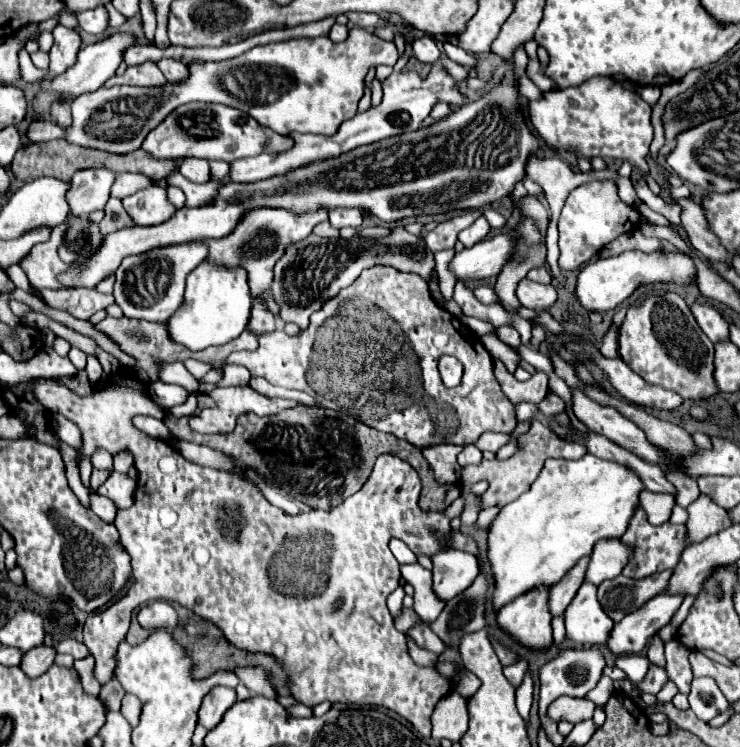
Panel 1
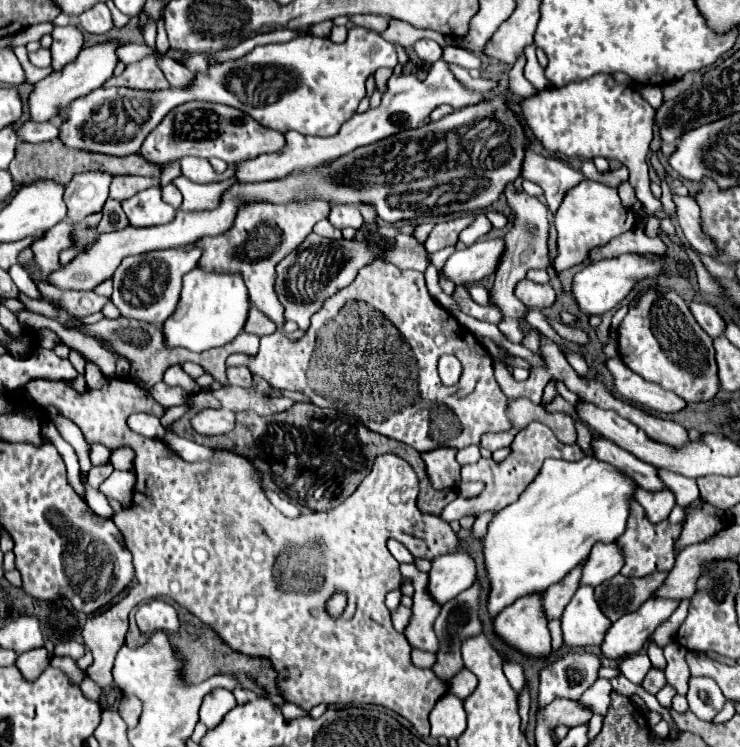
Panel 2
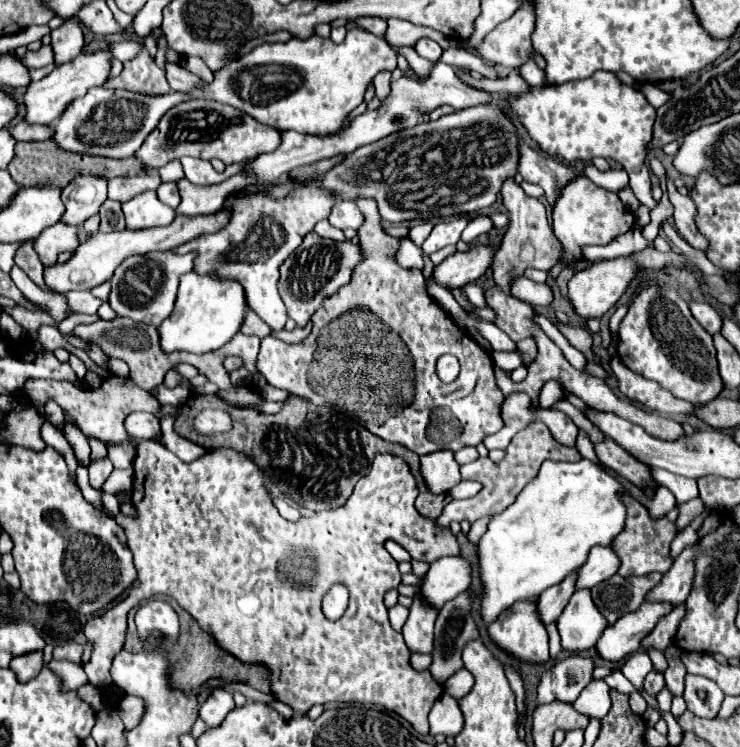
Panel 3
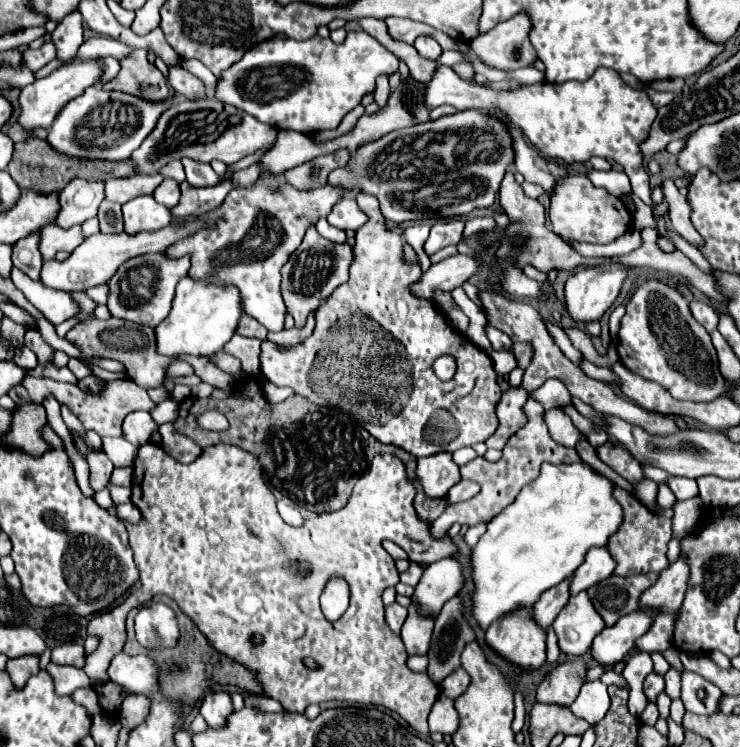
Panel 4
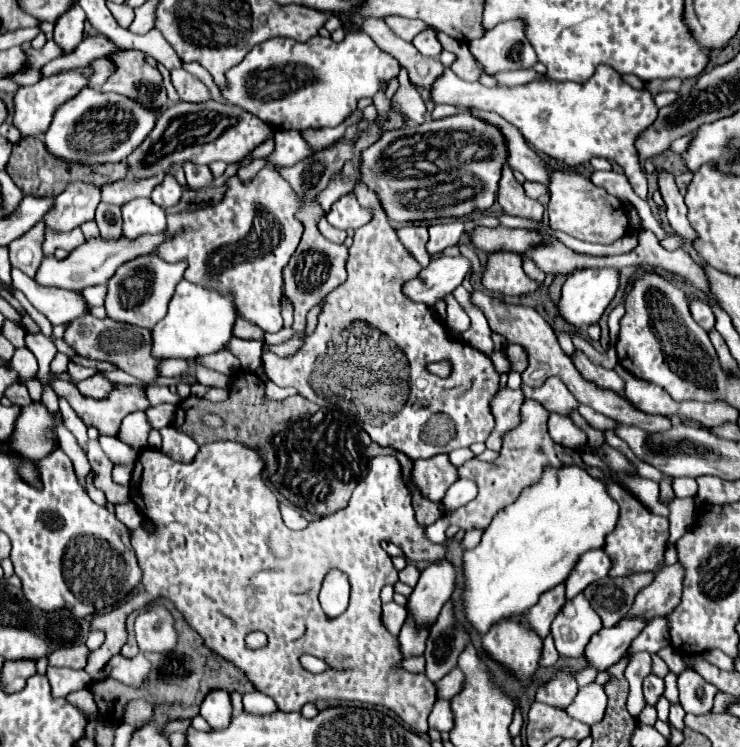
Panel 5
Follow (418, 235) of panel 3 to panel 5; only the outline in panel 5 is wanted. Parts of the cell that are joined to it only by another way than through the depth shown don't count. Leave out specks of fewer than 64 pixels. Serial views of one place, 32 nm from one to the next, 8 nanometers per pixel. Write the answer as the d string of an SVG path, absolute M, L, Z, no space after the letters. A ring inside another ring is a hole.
M402 226L402 228L396 228L396 234L402 240L404 248L412 256L416 256L416 260L422 266L426 266L430 262L430 254L426 250L426 242L428 242L426 226Z

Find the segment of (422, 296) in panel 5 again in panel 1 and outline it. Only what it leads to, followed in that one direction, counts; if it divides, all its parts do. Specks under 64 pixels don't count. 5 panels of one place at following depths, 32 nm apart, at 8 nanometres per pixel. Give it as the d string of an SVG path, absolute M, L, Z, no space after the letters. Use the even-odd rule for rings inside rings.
M516 232L498 234L494 238L480 240L472 248L464 248L456 252L448 270L456 276L456 280L482 280L488 276L498 276L502 266L510 260L512 246L510 240Z

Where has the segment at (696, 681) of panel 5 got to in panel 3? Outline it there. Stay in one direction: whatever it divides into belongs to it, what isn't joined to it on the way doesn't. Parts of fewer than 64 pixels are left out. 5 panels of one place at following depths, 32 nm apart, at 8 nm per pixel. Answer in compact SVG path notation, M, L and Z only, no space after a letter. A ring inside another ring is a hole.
M686 674L684 678L684 700L690 712L702 718L714 718L724 700L722 690L708 678Z

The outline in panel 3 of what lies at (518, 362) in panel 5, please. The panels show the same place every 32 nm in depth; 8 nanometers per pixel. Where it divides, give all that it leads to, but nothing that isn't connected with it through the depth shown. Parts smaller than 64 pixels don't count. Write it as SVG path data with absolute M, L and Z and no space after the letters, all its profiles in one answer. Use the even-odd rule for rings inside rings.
M526 338L526 340L520 340L516 346L518 346L518 354L520 354L524 366L528 366L536 358L536 344L534 344L534 340Z

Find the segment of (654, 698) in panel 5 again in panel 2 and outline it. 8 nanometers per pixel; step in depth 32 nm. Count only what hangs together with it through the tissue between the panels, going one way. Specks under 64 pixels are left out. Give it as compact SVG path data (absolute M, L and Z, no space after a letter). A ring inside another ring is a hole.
M652 668L652 670L646 674L644 682L642 682L644 690L650 692L650 694L658 694L658 692L664 688L664 684L666 684L664 672L662 672L662 670L656 670L656 668Z

